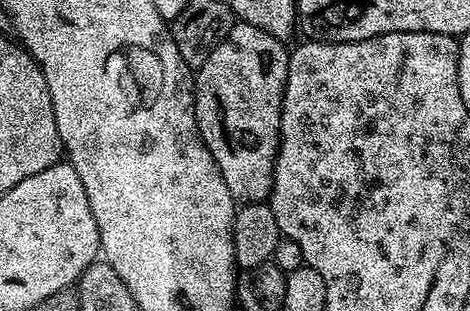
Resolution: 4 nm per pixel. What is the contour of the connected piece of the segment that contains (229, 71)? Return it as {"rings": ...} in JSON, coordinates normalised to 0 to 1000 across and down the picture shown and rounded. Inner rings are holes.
{"rings":[[[502,68],[413,241],[426,437],[481,582],[481,608],[513,656],[560,653],[579,621],[615,174],[615,154],[574,106]]]}

